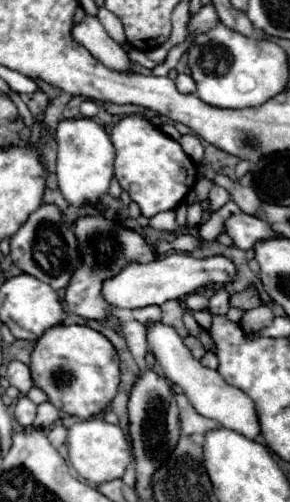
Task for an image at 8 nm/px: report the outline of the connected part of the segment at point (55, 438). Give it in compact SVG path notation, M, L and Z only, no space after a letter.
M64 425L52 427L50 433L48 433L48 439L50 439L50 443L52 443L54 447L60 447L60 445L66 441L66 427L64 427Z

